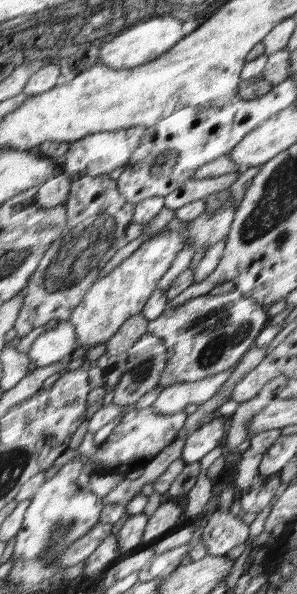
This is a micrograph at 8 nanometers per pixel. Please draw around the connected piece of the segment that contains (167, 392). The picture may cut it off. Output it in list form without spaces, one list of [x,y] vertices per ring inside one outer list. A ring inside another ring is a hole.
[[[235,367],[215,374],[213,377],[163,387],[162,392],[151,407],[155,409],[155,413],[171,415],[175,412],[183,411],[189,404],[204,404],[214,394],[218,393],[217,390],[220,390],[222,384],[231,376],[233,370],[235,370]]]

